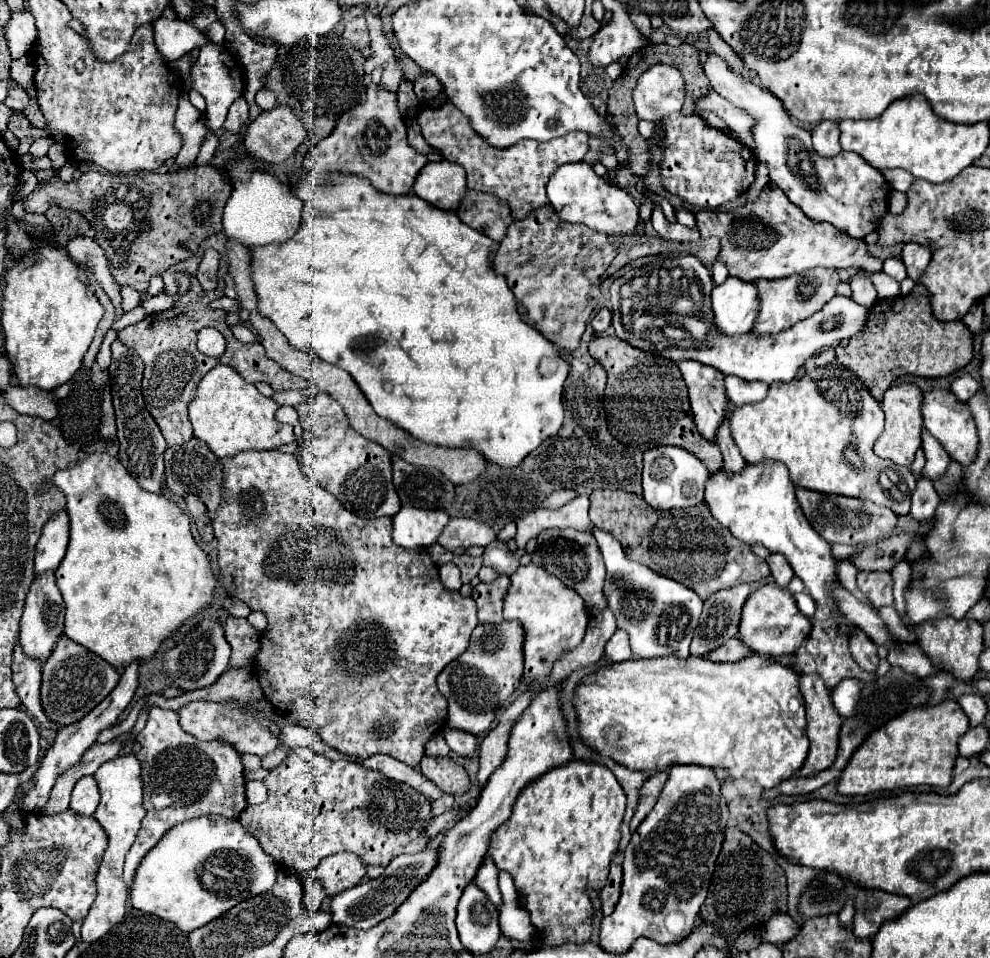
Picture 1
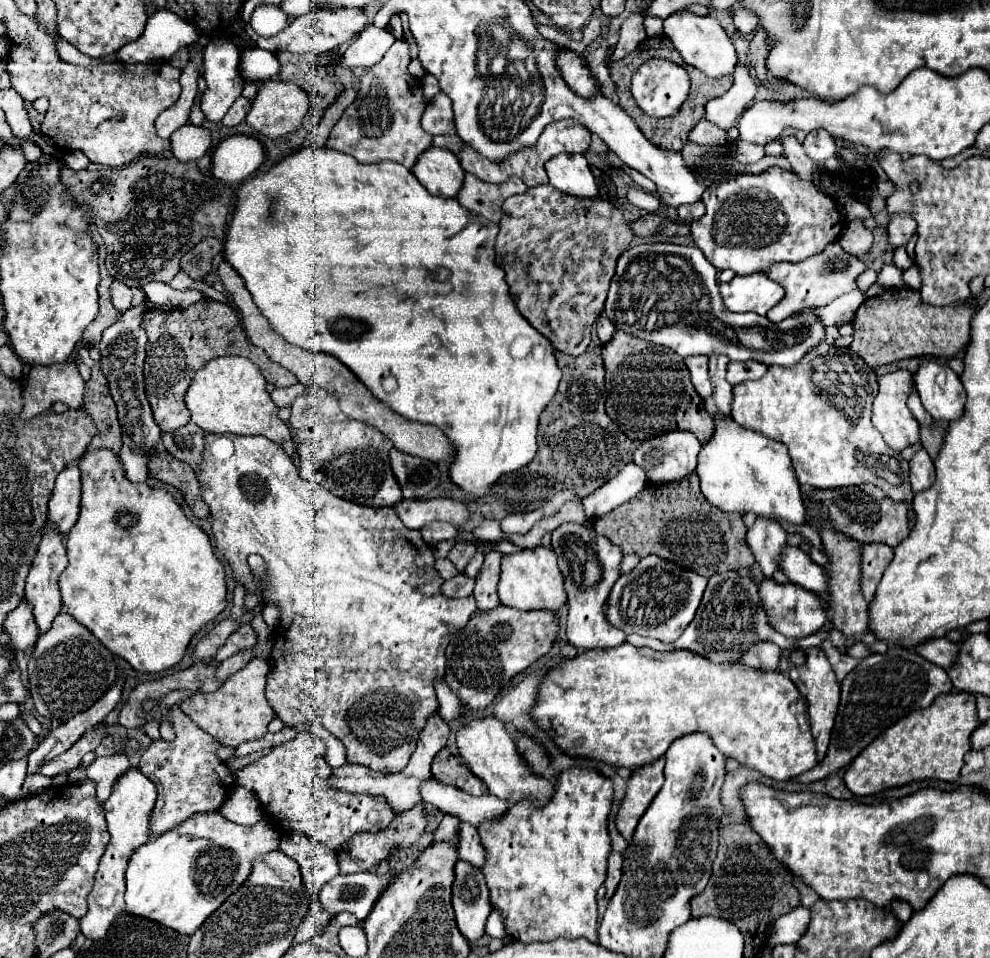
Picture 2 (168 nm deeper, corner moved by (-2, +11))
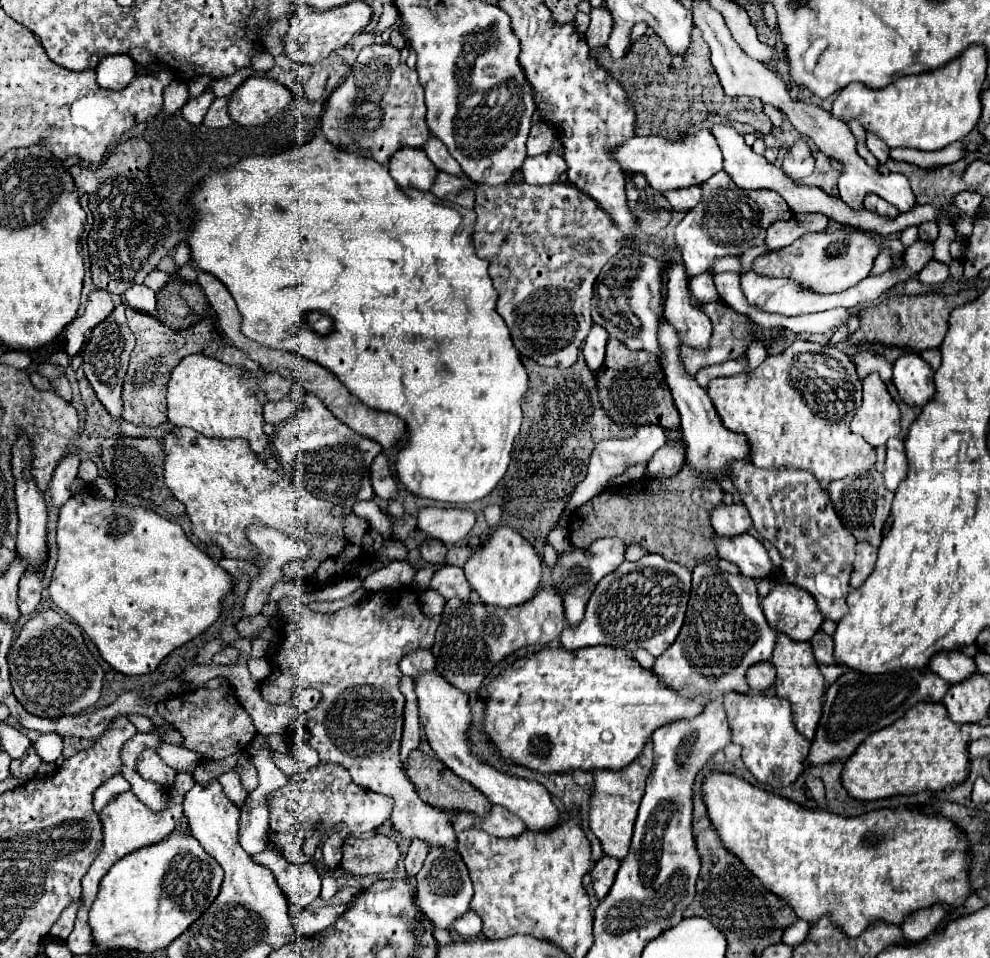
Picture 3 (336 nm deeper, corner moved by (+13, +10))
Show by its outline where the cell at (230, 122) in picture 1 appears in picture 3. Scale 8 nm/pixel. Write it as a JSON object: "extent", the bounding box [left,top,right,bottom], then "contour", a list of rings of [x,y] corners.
{"extent":[204,98,230,128],"contour":[[[216,98],[204,116],[204,124],[210,128],[224,128],[230,124],[228,116],[228,98]]]}

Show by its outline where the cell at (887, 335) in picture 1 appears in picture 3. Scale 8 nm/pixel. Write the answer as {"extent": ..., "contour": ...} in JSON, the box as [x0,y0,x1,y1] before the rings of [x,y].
{"extent":[850,290,968,352],"contour":[[[962,290],[958,294],[940,296],[940,294],[920,294],[920,296],[892,296],[888,300],[882,300],[876,306],[858,310],[860,328],[850,336],[852,344],[866,344],[866,342],[878,342],[884,346],[900,346],[910,348],[914,352],[940,348],[946,332],[948,332],[948,318],[954,308],[960,308],[968,304],[968,290]]]}

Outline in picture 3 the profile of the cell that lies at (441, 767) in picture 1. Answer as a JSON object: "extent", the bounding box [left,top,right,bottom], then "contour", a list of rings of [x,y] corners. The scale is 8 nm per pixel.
{"extent":[406,750,492,814],"contour":[[[422,750],[410,752],[410,756],[406,760],[406,774],[414,782],[418,796],[430,806],[436,806],[442,810],[466,810],[466,812],[474,812],[474,814],[486,814],[488,808],[492,806],[488,802],[488,798],[482,796],[480,790],[476,790],[466,780],[460,780],[448,766],[444,766],[436,758],[430,758]]]}

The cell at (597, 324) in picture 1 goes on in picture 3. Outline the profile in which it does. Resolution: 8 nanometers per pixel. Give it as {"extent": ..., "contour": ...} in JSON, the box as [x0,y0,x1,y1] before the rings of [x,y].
{"extent":[584,324,608,372],"contour":[[[592,324],[590,334],[584,342],[584,358],[586,358],[586,364],[590,366],[592,372],[598,372],[598,368],[604,362],[606,340],[608,340],[608,332],[604,332],[604,328],[600,328],[598,324]]]}

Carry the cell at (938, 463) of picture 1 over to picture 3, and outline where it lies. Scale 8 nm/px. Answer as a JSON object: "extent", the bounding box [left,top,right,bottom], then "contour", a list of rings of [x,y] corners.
{"extent":[854,352,892,382],"contour":[[[864,352],[864,354],[858,354],[854,362],[856,362],[856,370],[858,370],[860,378],[864,378],[872,372],[878,372],[884,382],[892,382],[892,366],[884,358]]]}

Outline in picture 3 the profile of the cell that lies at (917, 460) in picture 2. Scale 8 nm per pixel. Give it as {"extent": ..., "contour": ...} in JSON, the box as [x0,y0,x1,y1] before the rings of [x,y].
{"extent":[884,438,908,492],"contour":[[[900,438],[888,440],[888,454],[886,454],[886,470],[884,470],[884,482],[890,492],[896,492],[900,482],[908,476],[908,458],[904,450],[904,442]]]}

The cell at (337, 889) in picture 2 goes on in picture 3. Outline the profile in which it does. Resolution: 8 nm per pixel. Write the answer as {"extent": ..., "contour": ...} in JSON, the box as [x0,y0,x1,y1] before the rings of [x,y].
{"extent":[254,850,320,908],"contour":[[[268,850],[256,854],[254,860],[274,872],[282,892],[298,908],[308,908],[316,898],[320,898],[320,878],[314,864],[296,866],[284,856],[276,856],[276,852]]]}

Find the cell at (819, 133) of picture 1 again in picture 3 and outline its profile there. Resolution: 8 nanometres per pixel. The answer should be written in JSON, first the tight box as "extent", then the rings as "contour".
{"extent":[782,138,814,180],"contour":[[[798,138],[792,148],[788,148],[786,156],[784,156],[784,164],[782,170],[792,178],[792,180],[800,180],[808,174],[814,172],[814,158],[812,158],[812,150],[806,144],[804,138]]]}

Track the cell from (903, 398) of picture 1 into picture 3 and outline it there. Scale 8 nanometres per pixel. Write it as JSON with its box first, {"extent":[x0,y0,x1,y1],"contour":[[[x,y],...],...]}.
{"extent":[850,372,900,448],"contour":[[[876,372],[864,378],[864,400],[852,418],[850,430],[874,448],[900,436],[900,410]]]}

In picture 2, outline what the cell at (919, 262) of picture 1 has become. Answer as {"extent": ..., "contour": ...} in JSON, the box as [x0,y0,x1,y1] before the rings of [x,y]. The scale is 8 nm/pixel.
{"extent":[889,215,917,247],"contour":[[[891,215],[889,217],[889,243],[895,247],[907,245],[915,229],[917,229],[917,223],[911,215]]]}

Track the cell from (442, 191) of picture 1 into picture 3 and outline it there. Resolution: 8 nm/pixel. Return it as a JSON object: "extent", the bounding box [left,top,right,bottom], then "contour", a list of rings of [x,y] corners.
{"extent":[388,148,438,192],"contour":[[[402,148],[392,156],[388,168],[402,188],[416,188],[422,192],[428,192],[438,176],[438,168],[420,148]]]}

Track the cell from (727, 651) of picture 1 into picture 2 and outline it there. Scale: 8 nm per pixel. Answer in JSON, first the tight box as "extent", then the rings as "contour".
{"extent":[743,643,781,671],"contour":[[[757,643],[743,655],[743,663],[757,671],[777,671],[779,659],[781,649],[775,643]]]}

